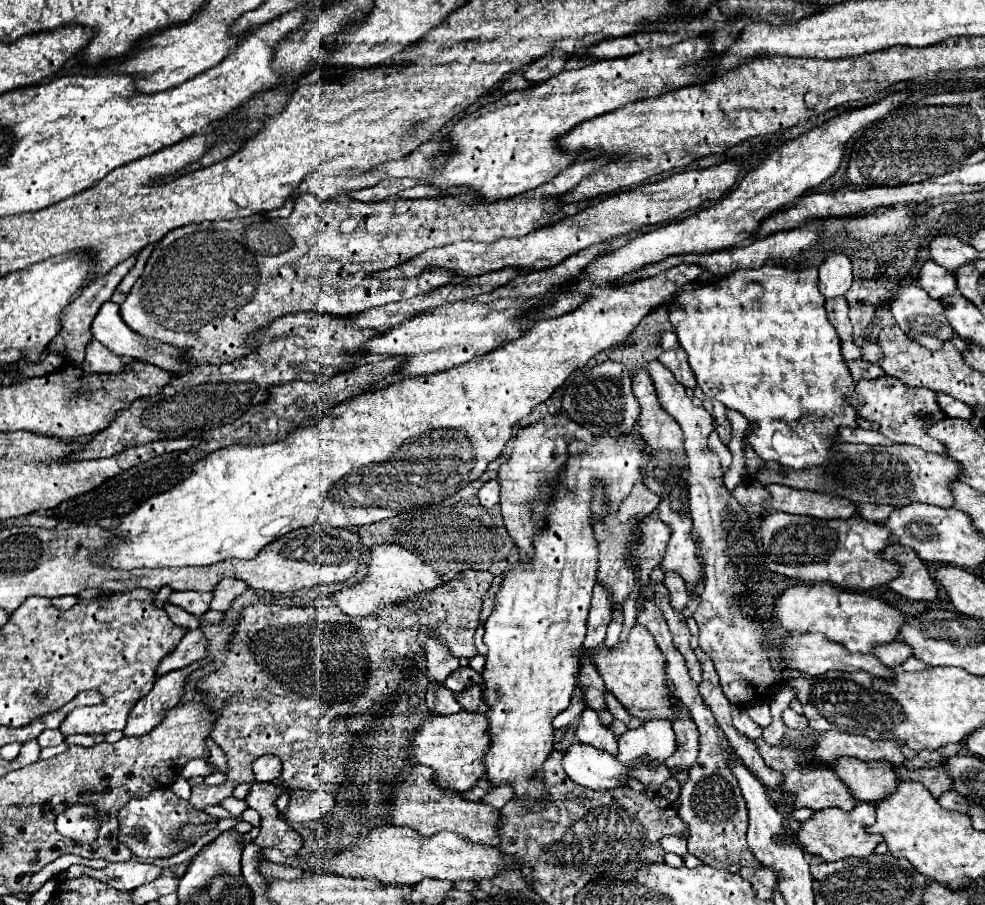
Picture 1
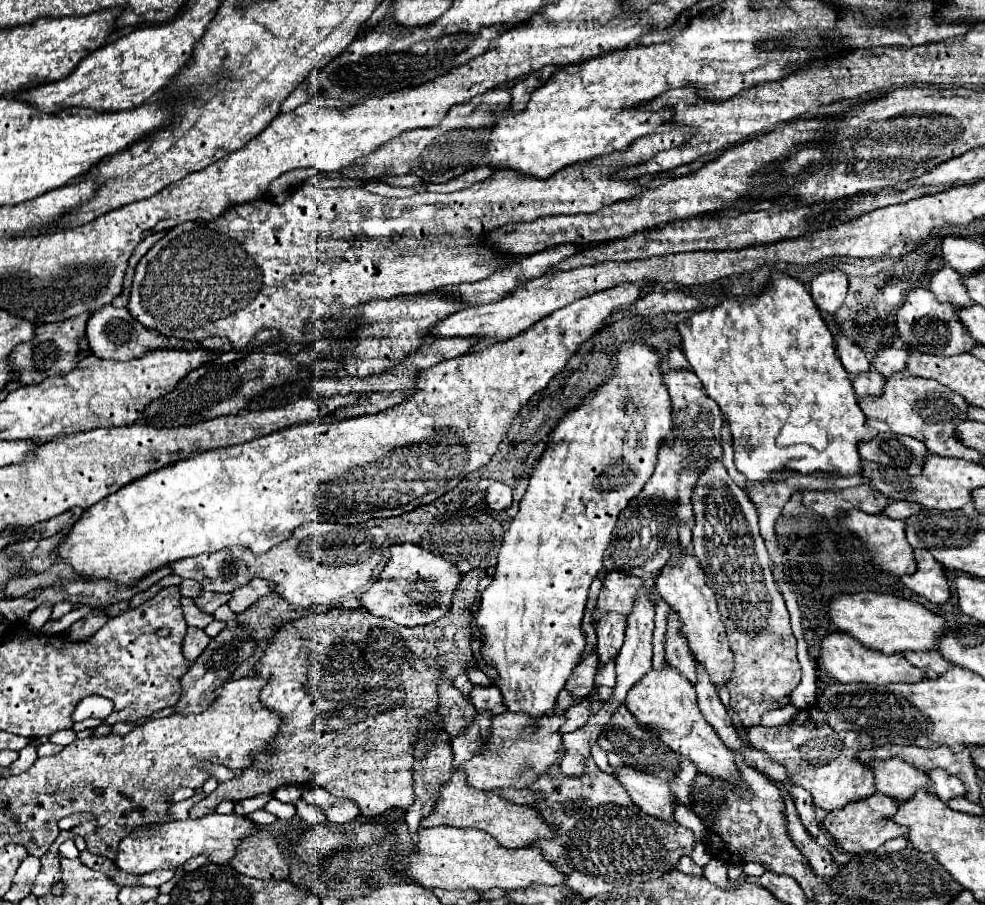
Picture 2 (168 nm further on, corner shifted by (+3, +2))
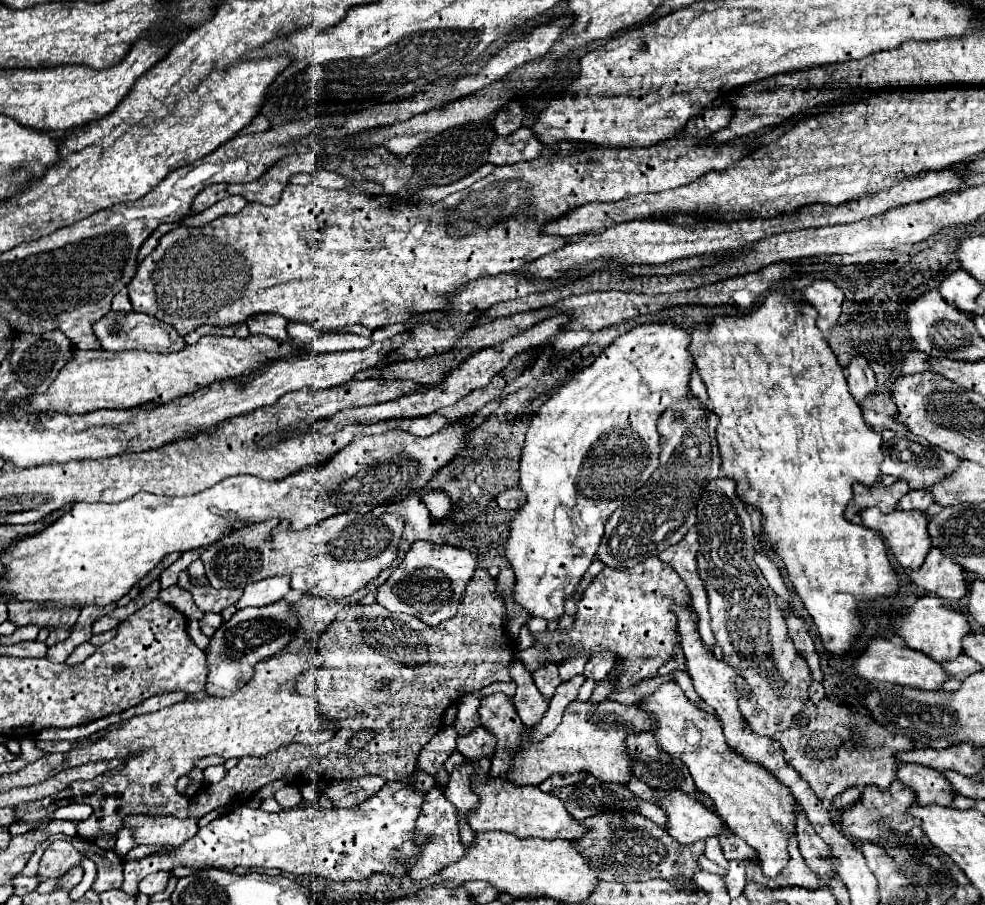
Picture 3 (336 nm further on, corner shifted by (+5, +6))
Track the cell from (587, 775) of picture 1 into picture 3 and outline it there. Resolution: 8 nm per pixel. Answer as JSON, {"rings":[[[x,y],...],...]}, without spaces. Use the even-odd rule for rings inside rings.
{"rings":[[[655,789],[655,797],[657,797],[657,805],[667,815],[667,823],[665,823],[667,833],[683,845],[707,837],[717,837],[725,829],[719,815],[705,809],[697,799],[685,795],[679,789],[673,791]]]}

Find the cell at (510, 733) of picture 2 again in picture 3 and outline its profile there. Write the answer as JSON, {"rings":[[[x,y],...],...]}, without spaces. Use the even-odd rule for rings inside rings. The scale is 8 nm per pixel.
{"rings":[[[573,701],[567,705],[561,725],[543,741],[533,741],[533,727],[525,727],[523,741],[511,759],[511,767],[503,775],[515,785],[539,785],[553,773],[587,771],[597,779],[627,785],[631,765],[627,759],[625,737],[639,731],[653,731],[653,719],[635,705],[621,705],[617,701],[599,705],[591,701]]]}

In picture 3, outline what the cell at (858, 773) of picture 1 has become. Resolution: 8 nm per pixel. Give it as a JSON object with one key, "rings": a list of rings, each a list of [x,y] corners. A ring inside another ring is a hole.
{"rings":[[[899,763],[897,781],[905,783],[907,787],[911,787],[915,791],[919,805],[937,803],[937,805],[947,807],[953,801],[951,783],[943,777],[943,773],[939,773],[931,767],[923,767],[923,765],[915,765],[915,763]]]}

